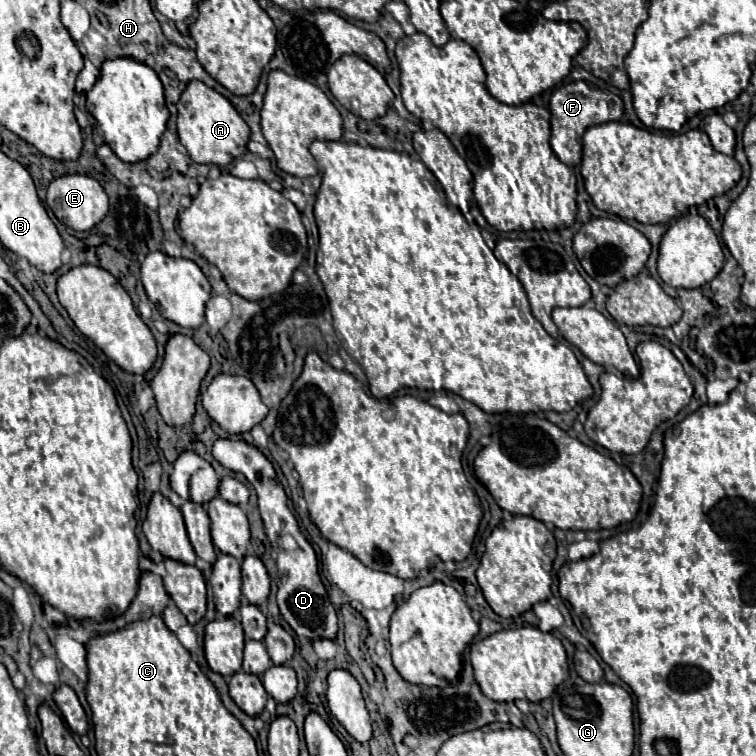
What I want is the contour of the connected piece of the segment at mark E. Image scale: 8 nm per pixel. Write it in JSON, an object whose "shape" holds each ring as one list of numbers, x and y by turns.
{"shape":[[66,174,66,176,54,178,48,186,46,204,52,208,54,216,62,224,66,224,74,230,90,230,108,212,108,196,104,192,104,188,100,186,100,182,90,176,80,176,80,174]]}

